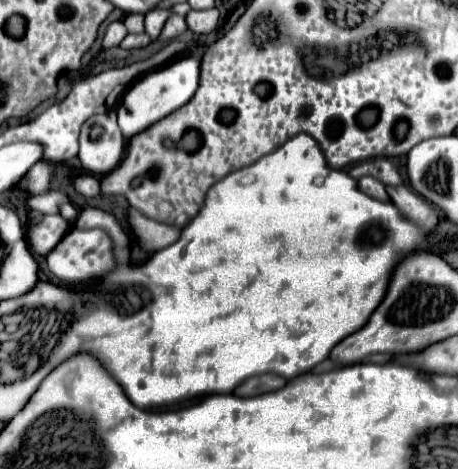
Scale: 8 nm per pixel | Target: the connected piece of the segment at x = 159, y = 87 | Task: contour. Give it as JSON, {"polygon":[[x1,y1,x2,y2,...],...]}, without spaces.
{"polygon":[[187,55,187,57,181,57,179,61,175,59,173,63,147,73,137,83,133,83,133,87,125,93,121,107,117,111,119,113,119,127,125,135,125,139,131,139,133,135,145,131,153,123,161,121,163,117,171,115,173,111,177,111,185,103,189,103,199,87,199,65,201,65,201,57]]}

